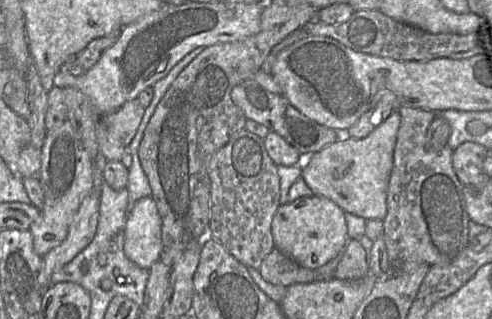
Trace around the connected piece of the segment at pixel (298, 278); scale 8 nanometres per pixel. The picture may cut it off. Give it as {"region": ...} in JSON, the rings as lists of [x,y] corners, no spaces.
{"region":[[[273,248],[273,250],[263,259],[258,270],[262,278],[268,283],[273,285],[283,285],[286,287],[293,284],[307,284],[317,280],[325,280],[319,279],[316,271],[298,265],[277,248]]]}

